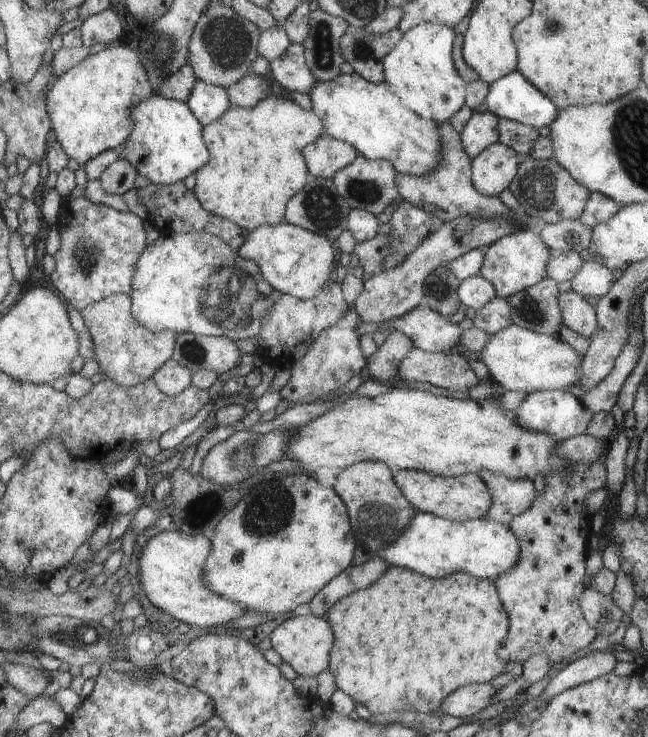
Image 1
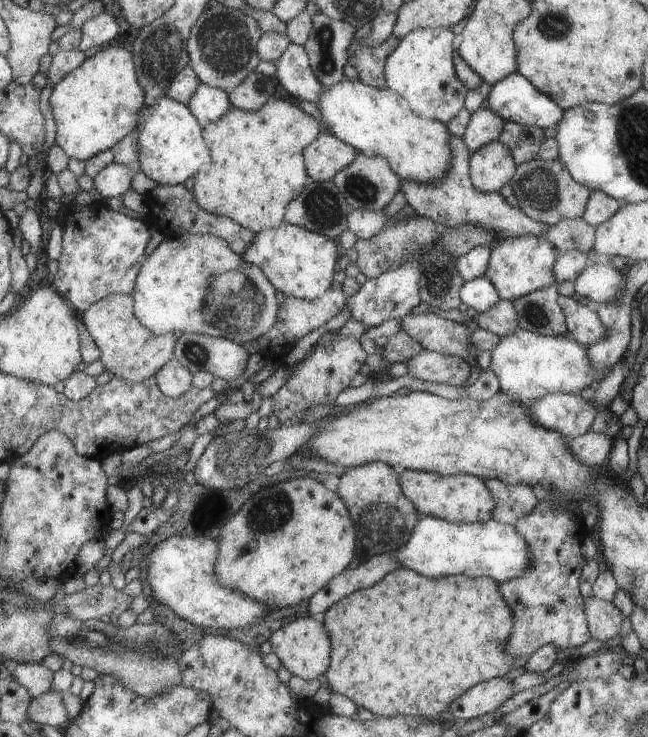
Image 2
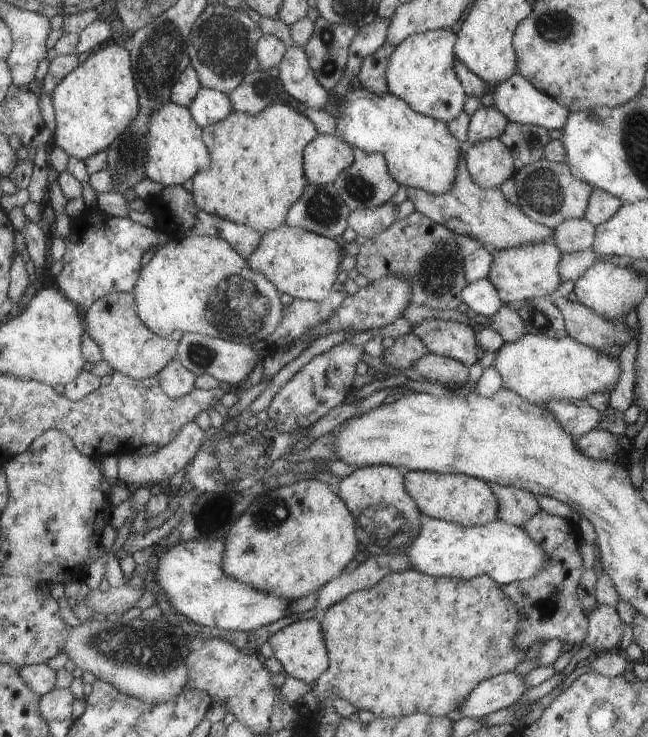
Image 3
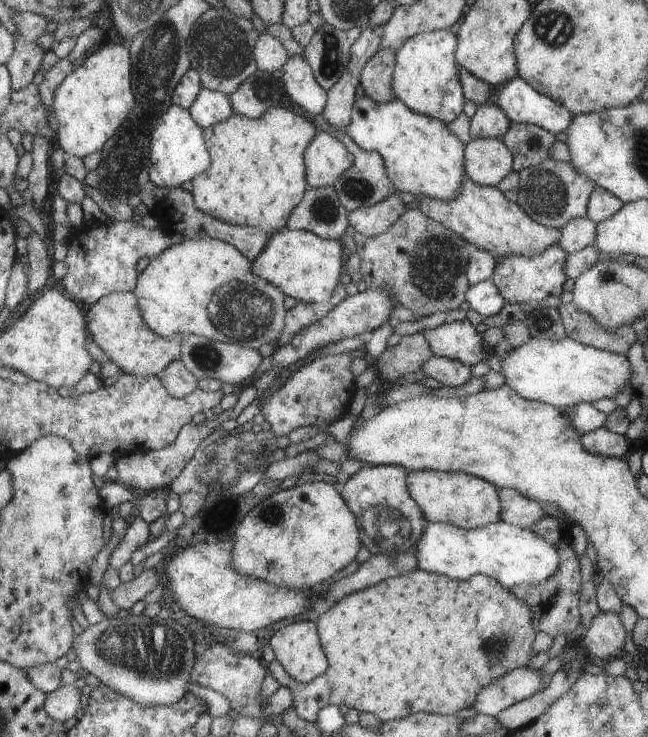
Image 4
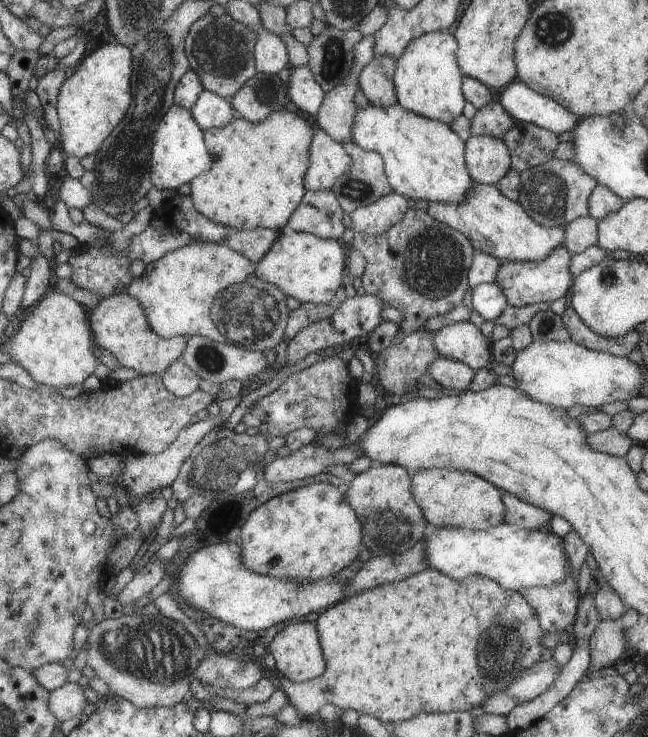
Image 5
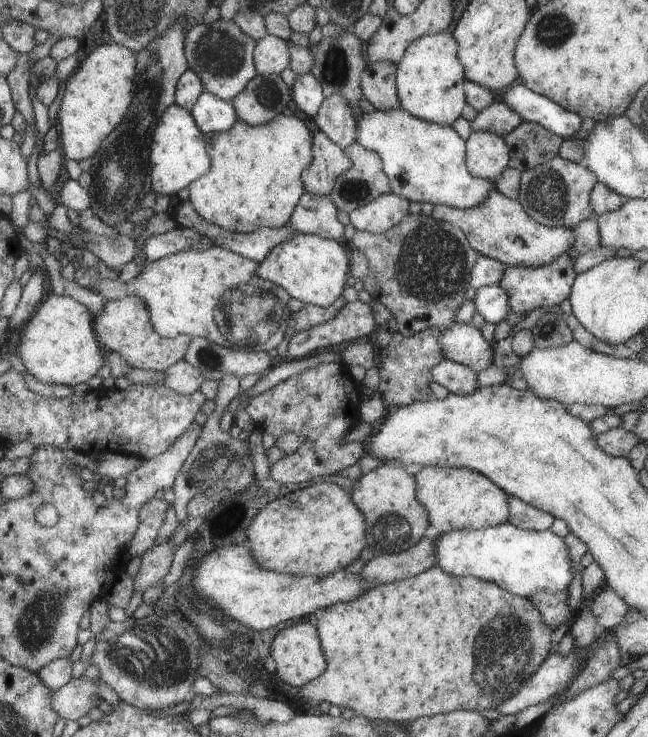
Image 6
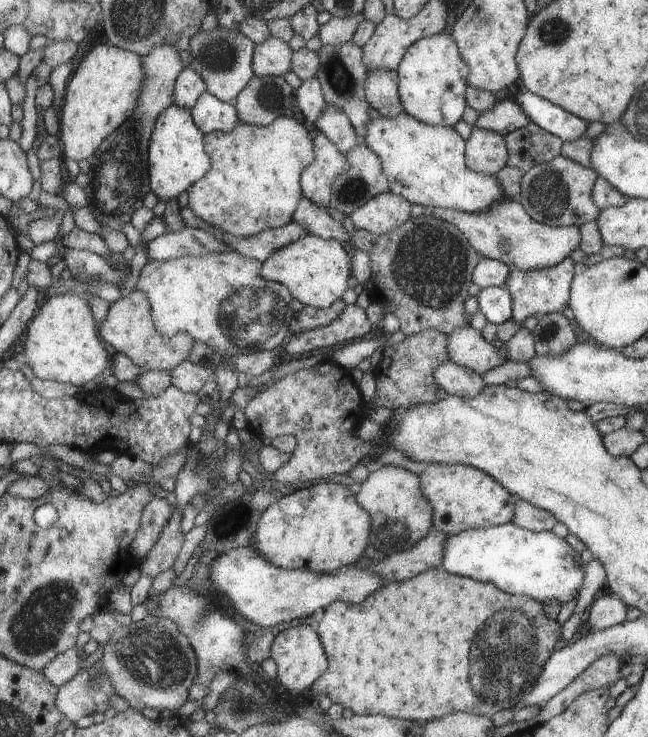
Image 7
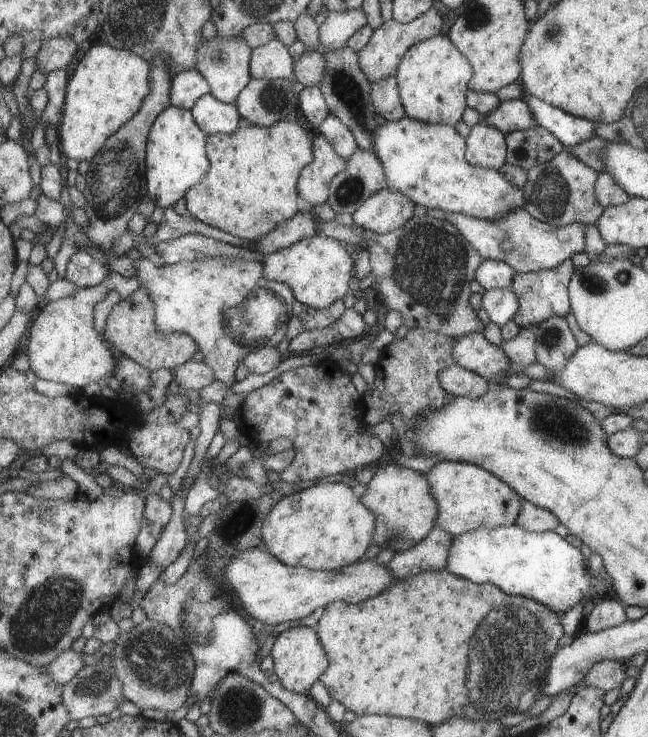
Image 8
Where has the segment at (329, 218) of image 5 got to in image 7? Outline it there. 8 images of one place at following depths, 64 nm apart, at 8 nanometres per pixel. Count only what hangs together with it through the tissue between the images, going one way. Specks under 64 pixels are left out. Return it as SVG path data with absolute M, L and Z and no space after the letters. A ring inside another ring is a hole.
M307 198L299 199L293 212L293 222L299 222L306 227L307 233L321 238L332 238L336 241L348 241L351 238L339 221L329 216L326 206L311 204Z

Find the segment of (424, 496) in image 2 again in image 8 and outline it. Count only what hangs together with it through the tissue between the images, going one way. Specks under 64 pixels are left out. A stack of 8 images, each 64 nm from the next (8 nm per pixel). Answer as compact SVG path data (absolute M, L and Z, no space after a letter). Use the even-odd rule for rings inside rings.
M445 460L435 464L426 474L432 495L438 504L438 516L434 526L447 531L447 534L457 536L475 529L490 529L515 524L522 508L523 499L512 488L507 488L501 482L502 479L497 478L490 471L473 464L467 464L467 462Z

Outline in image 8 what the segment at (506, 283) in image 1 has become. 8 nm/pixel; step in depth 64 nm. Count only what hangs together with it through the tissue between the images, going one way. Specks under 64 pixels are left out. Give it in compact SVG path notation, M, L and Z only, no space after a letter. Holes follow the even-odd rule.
M566 259L557 266L547 270L514 273L510 291L518 298L518 312L512 321L519 328L531 329L554 316L565 317L570 312L569 282L575 267L571 259Z

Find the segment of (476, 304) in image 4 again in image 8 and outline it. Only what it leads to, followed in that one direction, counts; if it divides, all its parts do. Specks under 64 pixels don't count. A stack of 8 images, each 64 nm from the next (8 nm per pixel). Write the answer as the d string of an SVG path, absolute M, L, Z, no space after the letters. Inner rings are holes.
M510 289L484 290L480 306L487 313L490 322L500 327L511 321L518 312L518 298Z

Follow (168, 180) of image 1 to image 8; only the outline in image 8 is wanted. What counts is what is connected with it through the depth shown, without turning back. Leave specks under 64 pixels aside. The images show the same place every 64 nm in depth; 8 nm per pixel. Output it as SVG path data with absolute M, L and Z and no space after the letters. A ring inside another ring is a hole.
M167 106L162 110L151 125L146 138L146 191L154 206L165 210L184 197L185 191L197 184L207 169L210 168L209 156L206 154L206 134L194 121L190 110Z

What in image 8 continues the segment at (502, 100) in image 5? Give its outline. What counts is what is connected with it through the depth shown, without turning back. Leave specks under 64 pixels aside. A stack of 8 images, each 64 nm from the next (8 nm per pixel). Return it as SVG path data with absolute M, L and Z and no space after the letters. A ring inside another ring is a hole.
M525 94L523 99L537 125L548 130L561 142L561 146L571 148L594 136L595 123L567 114L563 110L559 110L559 107L551 106L534 96Z

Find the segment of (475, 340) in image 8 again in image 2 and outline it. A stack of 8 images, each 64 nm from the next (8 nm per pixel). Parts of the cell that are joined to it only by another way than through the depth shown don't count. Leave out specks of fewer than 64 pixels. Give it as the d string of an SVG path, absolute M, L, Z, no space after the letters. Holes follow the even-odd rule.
M429 312L404 316L401 331L417 339L423 350L448 354L474 362L474 351L470 348L471 332L463 324L445 320Z

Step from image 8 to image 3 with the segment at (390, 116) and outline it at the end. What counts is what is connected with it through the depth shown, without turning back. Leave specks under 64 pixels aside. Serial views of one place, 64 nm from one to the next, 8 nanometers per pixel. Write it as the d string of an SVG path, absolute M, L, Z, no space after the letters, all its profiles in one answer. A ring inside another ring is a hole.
M383 43L373 54L369 54L361 60L361 66L356 76L363 88L379 96L388 93L386 69L396 48L392 44Z

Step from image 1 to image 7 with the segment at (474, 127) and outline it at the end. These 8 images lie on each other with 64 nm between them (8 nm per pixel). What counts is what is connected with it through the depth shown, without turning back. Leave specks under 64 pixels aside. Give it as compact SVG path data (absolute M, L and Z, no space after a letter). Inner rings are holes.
M507 98L497 100L493 108L479 113L473 127L495 131L505 136L529 123L530 120L528 116L525 116L523 108L515 104L515 100Z

